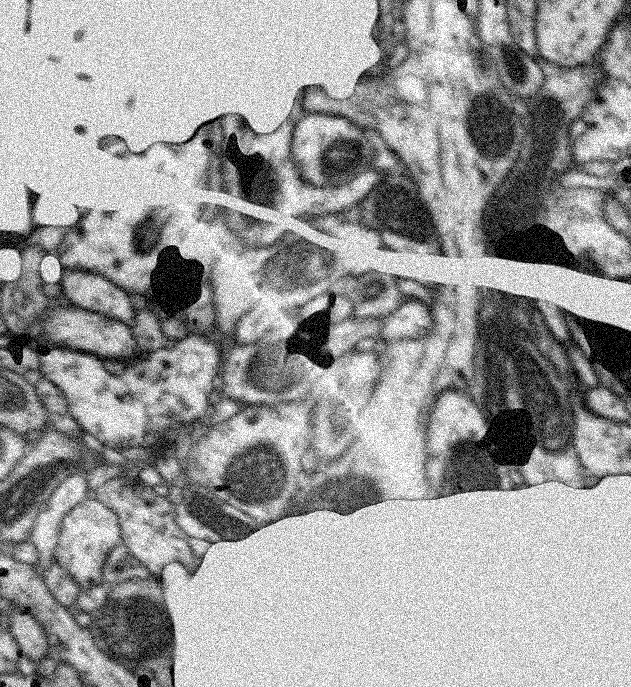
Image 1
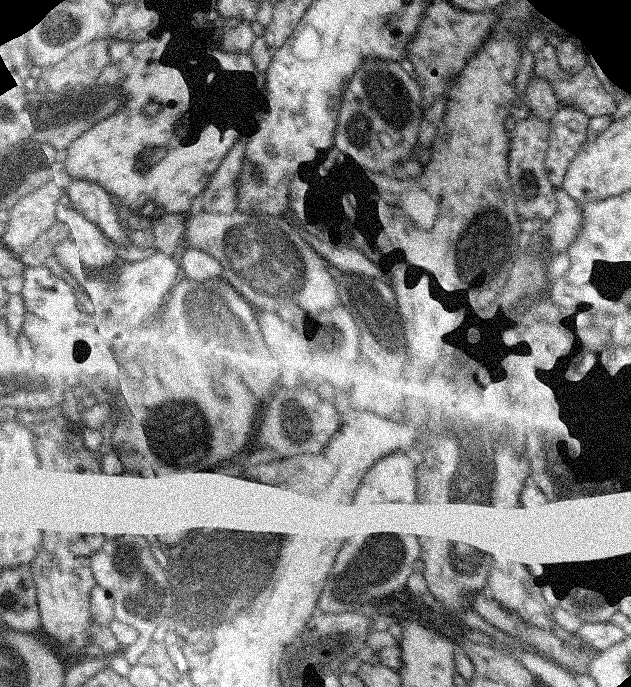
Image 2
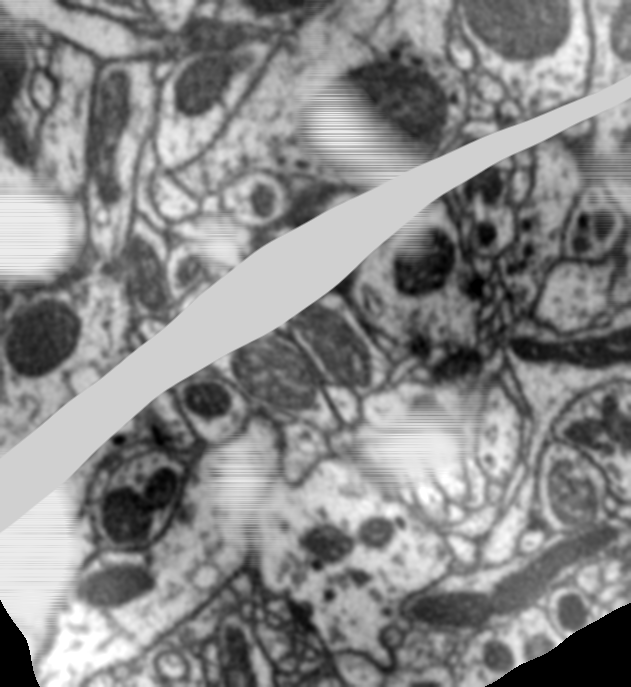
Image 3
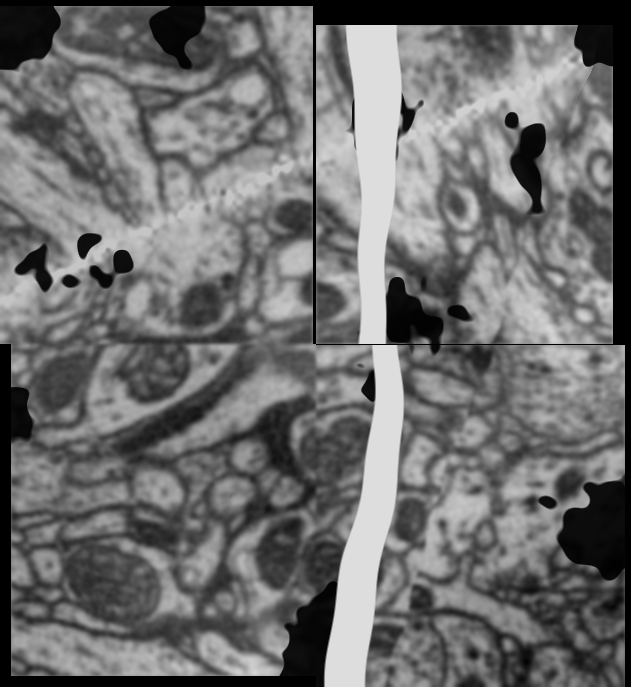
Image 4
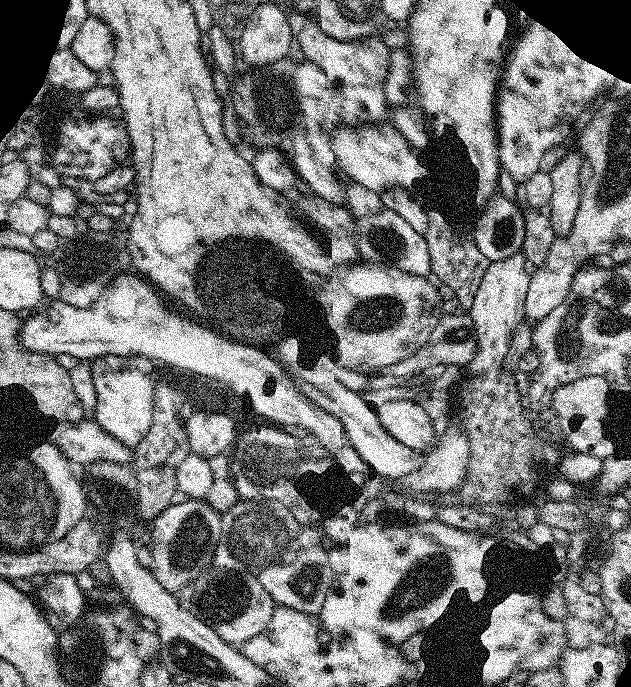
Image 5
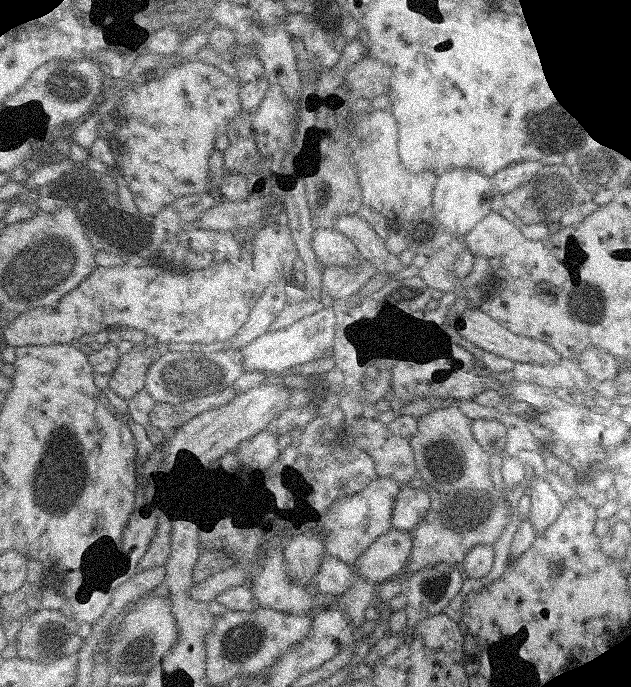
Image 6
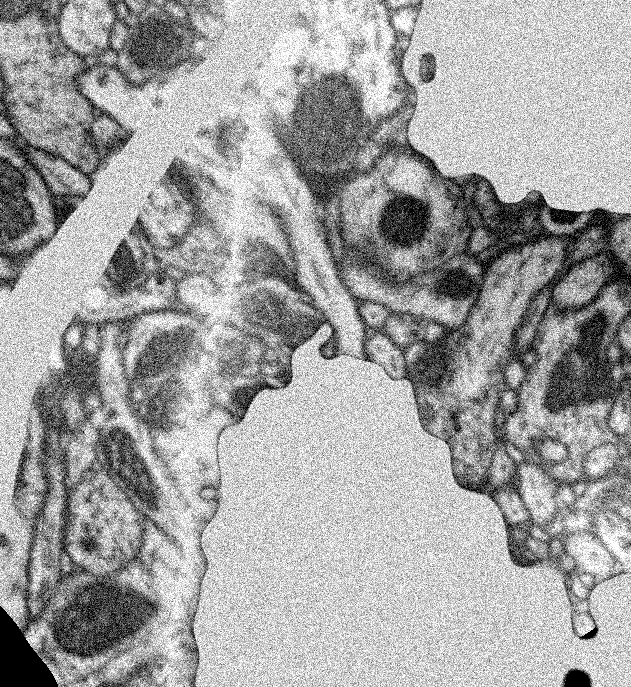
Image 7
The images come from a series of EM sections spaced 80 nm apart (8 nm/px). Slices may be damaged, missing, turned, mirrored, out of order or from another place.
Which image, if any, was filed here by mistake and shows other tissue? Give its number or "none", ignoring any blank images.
6

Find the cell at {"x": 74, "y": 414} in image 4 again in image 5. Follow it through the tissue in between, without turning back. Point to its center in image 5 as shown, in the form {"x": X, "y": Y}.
{"x": 88, "y": 264}

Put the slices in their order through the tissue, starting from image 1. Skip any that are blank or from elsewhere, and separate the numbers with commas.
1, 2, 3, 5, 7, 4

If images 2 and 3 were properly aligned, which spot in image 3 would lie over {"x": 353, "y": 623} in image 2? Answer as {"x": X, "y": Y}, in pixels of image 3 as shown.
{"x": 251, "y": 7}

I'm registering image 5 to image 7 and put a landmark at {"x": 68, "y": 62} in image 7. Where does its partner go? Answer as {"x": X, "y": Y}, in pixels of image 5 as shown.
{"x": 13, "y": 328}

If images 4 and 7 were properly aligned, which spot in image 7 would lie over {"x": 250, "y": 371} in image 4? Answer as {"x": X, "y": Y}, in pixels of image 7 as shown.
{"x": 285, "y": 222}

